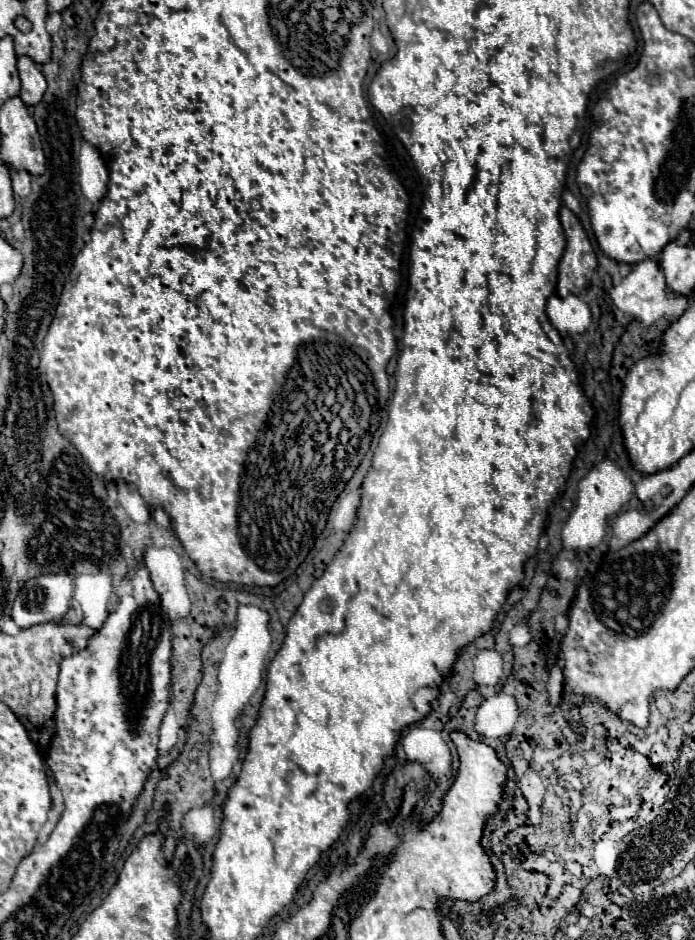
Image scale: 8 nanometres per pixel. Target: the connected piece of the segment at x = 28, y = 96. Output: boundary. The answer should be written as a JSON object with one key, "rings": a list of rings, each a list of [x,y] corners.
{"rings":[[[18,56],[18,72],[22,82],[20,98],[26,106],[38,104],[46,92],[46,78],[40,72],[40,66],[28,56]]]}

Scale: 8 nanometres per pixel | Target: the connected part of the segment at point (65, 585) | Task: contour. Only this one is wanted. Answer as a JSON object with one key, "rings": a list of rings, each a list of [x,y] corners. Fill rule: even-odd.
{"rings":[[[42,574],[28,580],[12,606],[12,620],[20,628],[58,622],[68,610],[74,596],[72,574]]]}

